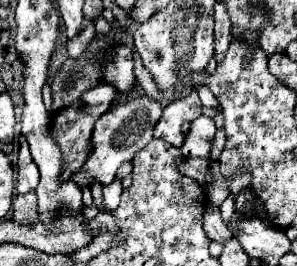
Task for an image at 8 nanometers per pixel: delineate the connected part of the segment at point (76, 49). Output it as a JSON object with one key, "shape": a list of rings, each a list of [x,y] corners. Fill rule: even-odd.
{"shape":[[[94,21],[90,23],[90,25],[86,25],[74,39],[68,39],[68,53],[70,53],[70,57],[74,57],[74,59],[78,59],[92,43],[94,43],[94,39],[96,39],[96,29],[94,29]]]}

